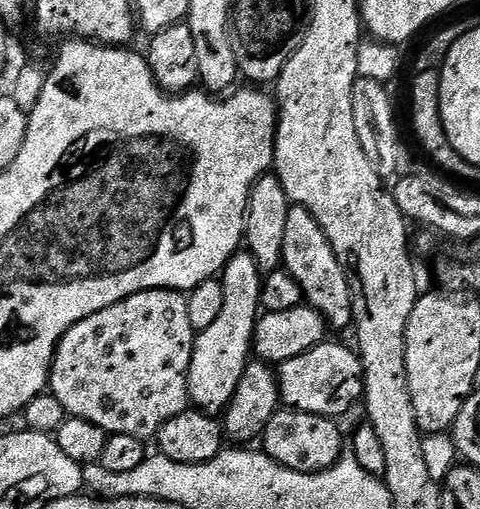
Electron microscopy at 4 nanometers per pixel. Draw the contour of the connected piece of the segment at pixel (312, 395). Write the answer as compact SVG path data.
M323 342L288 362L277 365L278 385L282 404L296 412L307 412L317 416L342 418L354 408L354 403L363 399L362 359L353 347Z

